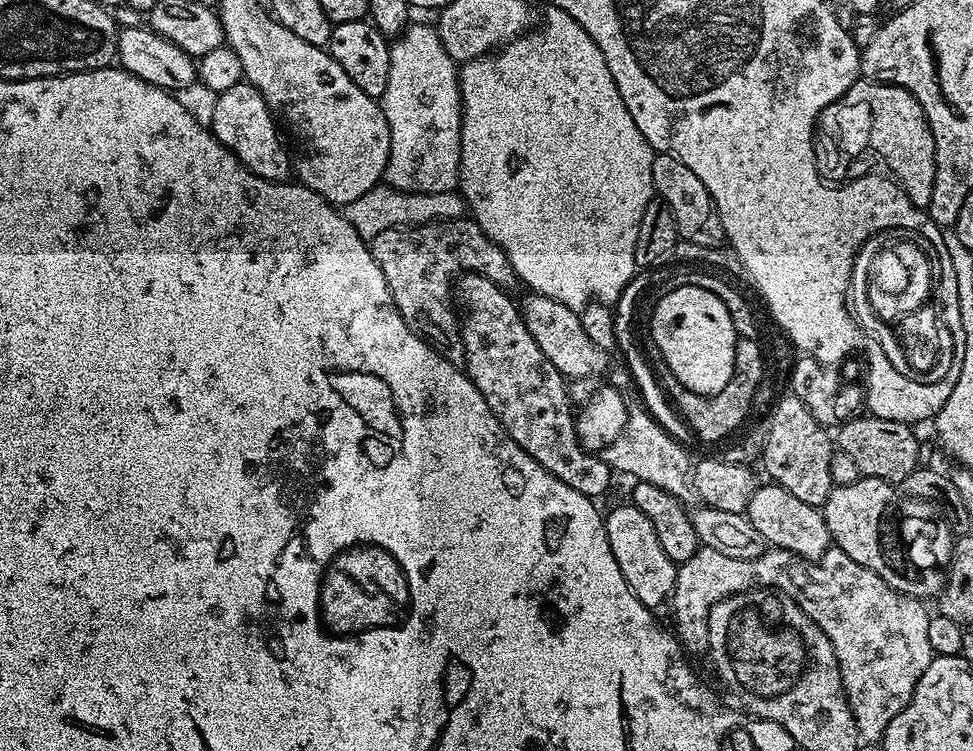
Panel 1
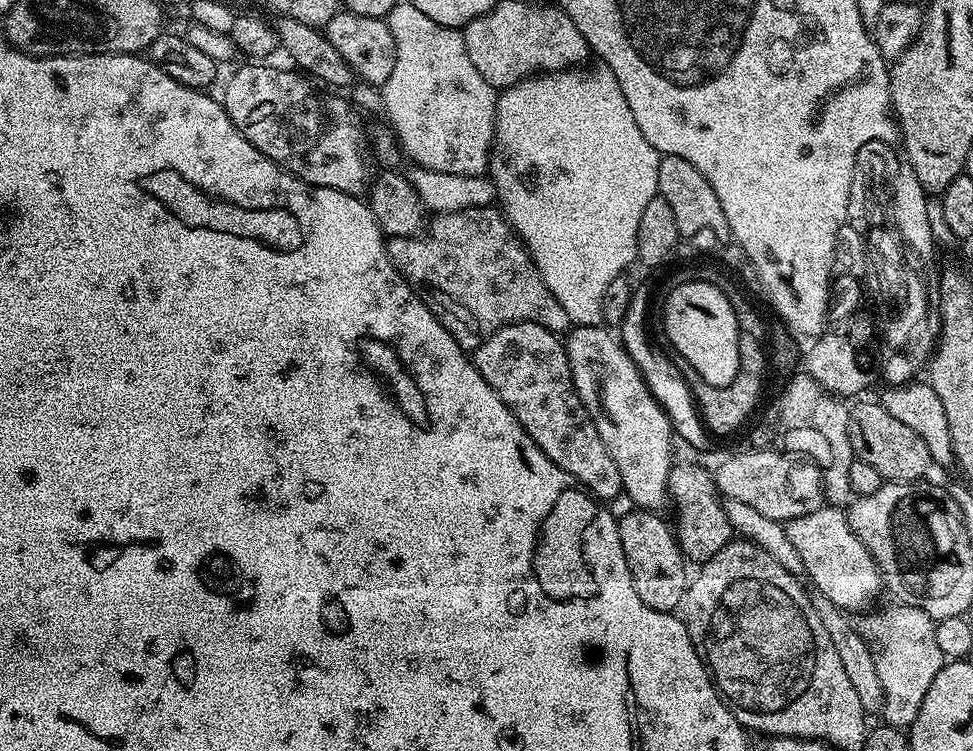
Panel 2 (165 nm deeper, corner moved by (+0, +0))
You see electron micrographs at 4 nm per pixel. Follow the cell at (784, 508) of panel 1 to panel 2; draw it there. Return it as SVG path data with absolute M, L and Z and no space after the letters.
M822 506L810 514L787 521L784 529L794 550L798 550L802 557L811 586L817 587L837 608L848 614L863 613L869 607L867 604L882 592L880 569L870 550L866 550L858 534L854 534L847 515L841 509Z

